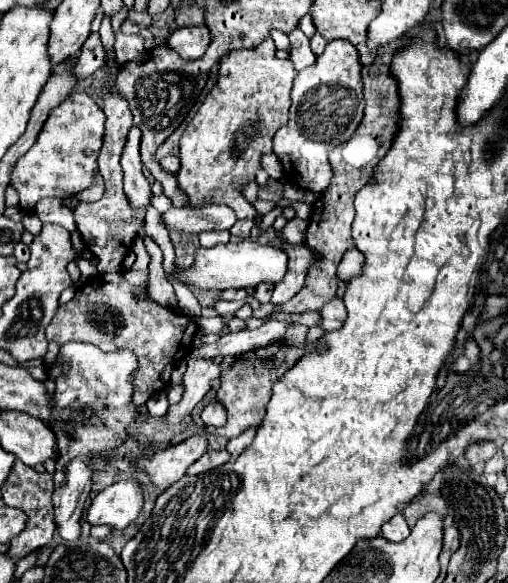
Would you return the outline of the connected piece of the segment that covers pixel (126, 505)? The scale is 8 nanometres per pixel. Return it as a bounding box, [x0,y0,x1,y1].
[87,478,143,530]

